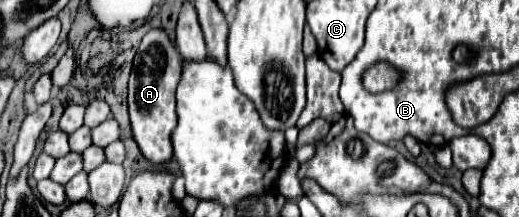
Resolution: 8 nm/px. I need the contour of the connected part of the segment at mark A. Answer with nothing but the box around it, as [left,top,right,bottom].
[128,30,182,164]

